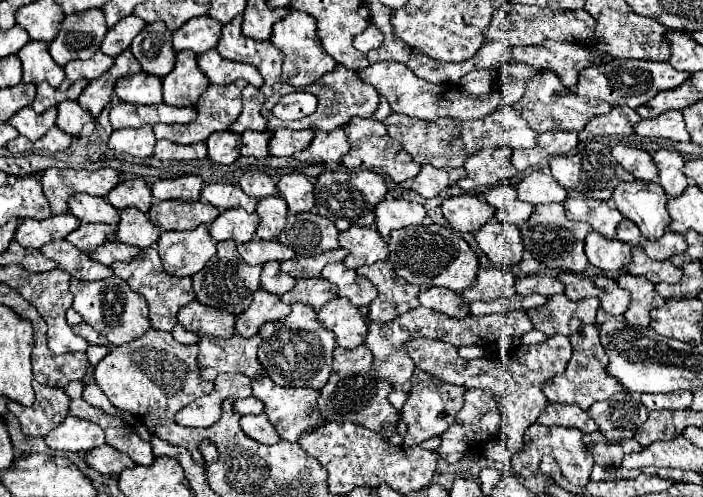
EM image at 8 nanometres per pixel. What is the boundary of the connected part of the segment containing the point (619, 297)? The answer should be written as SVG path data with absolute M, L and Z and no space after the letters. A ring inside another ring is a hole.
M603 274L595 276L593 282L595 282L597 288L603 288L603 294L599 296L603 310L607 314L613 314L613 316L625 314L625 310L629 306L629 292L627 290L621 290L615 280L611 280L611 278L603 276Z

